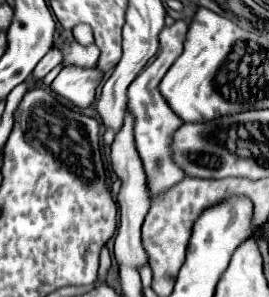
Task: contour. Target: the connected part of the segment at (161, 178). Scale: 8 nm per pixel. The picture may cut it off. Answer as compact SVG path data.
M178 20L176 24L162 28L160 52L158 52L156 60L148 68L144 68L136 76L136 80L128 86L128 110L136 116L136 126L134 126L136 148L138 148L138 154L142 158L142 164L146 168L146 174L150 178L150 192L152 194L164 192L166 188L170 188L170 184L184 178L182 170L176 164L172 164L172 160L170 160L170 136L172 136L174 128L178 128L182 124L182 120L178 120L178 116L174 116L174 112L170 110L170 106L166 104L166 100L162 98L162 94L156 88L158 88L162 76L174 64L174 60L182 54L186 32L188 32L188 26L184 20Z

